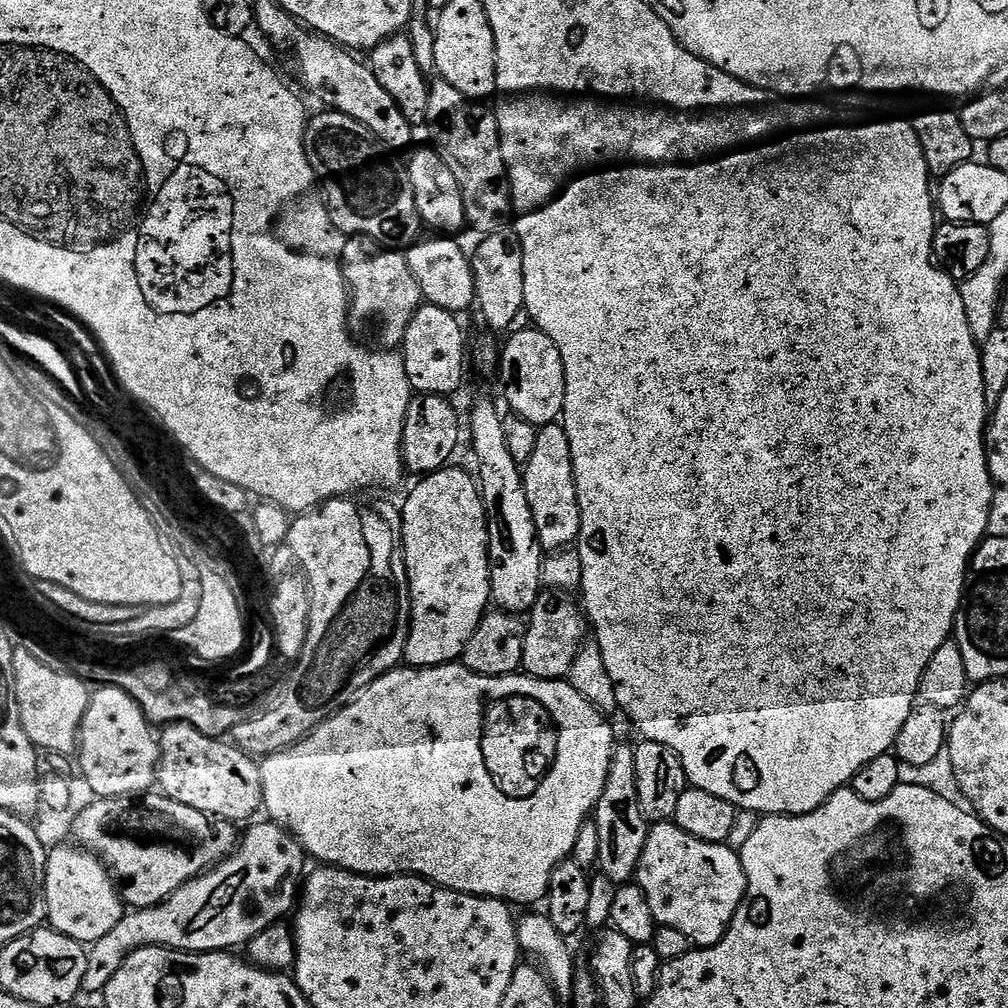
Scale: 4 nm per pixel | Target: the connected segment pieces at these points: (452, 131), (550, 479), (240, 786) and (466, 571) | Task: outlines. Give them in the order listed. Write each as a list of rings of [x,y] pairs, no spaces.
[[[439,78],[433,79],[428,85],[428,118],[426,129],[432,135],[431,147],[450,166],[454,178],[458,181],[458,187],[462,189],[462,202],[466,202],[467,227],[473,228],[479,234],[496,232],[509,223],[513,215],[512,188],[508,185],[508,171],[502,158],[500,149],[500,127],[496,121],[495,111],[491,107],[475,100],[468,100],[450,82]]]
[[[563,423],[546,424],[537,431],[534,454],[530,454],[522,471],[526,499],[534,516],[534,526],[537,527],[537,537],[540,539],[543,551],[555,554],[561,550],[571,549],[580,539],[582,518],[570,454],[570,438]]]
[[[169,724],[161,732],[164,733],[159,733],[158,736],[160,762],[156,778],[159,791],[163,795],[170,797],[174,802],[182,802],[182,806],[194,806],[194,810],[202,810],[206,815],[218,820],[251,821],[253,819],[251,816],[263,809],[264,791],[260,764],[249,753],[237,748],[235,743],[202,734],[189,724]]]
[[[445,466],[437,472],[429,472],[427,476],[417,479],[412,493],[404,500],[404,524],[402,523],[402,547],[404,550],[404,565],[408,571],[408,598],[410,601],[410,619],[408,621],[408,641],[404,647],[403,663],[409,668],[437,668],[443,664],[451,664],[459,661],[464,655],[466,646],[478,630],[480,621],[484,619],[490,608],[491,580],[490,566],[488,565],[488,516],[484,508],[483,498],[480,492],[480,485],[477,477],[467,472],[464,468],[452,468]]]

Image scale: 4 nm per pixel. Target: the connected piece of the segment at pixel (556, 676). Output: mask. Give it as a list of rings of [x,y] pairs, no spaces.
[[[556,590],[541,591],[531,611],[526,616],[523,671],[535,680],[563,680],[569,675],[576,656],[586,643],[586,617],[581,605],[571,600],[571,595]]]

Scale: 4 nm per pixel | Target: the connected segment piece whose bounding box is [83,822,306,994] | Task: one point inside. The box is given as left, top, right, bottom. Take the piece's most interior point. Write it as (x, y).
(249, 892)

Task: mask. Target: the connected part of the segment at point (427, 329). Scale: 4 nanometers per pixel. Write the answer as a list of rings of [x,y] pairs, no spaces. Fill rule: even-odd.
[[[427,302],[421,303],[420,309],[410,318],[402,345],[402,355],[408,381],[413,393],[425,396],[451,397],[464,384],[464,328],[459,324],[457,313],[447,312]]]

